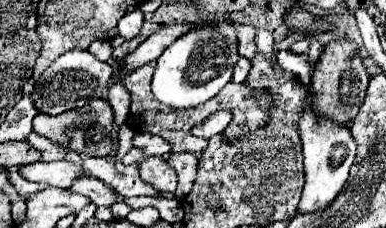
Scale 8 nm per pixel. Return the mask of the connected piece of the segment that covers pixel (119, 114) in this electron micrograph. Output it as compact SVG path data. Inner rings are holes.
M113 81L113 83L109 85L107 101L111 103L113 113L115 113L113 141L117 141L117 129L119 129L119 125L127 119L127 115L130 113L131 96L127 93L127 89L123 87L123 83L121 83L121 81Z

